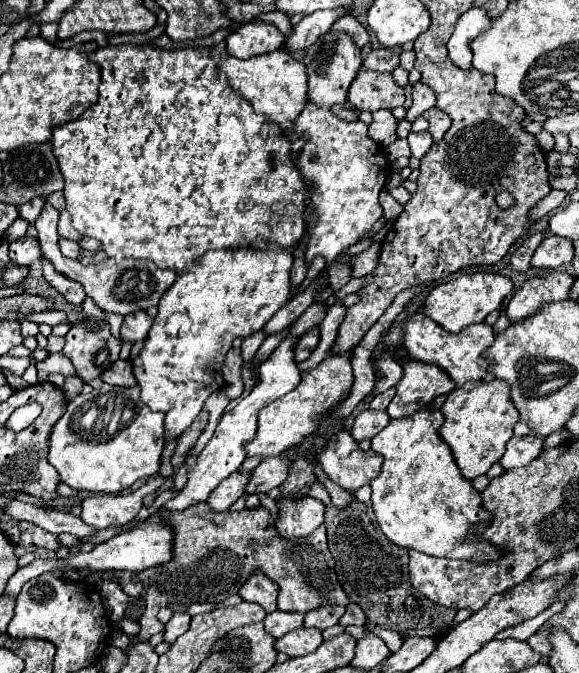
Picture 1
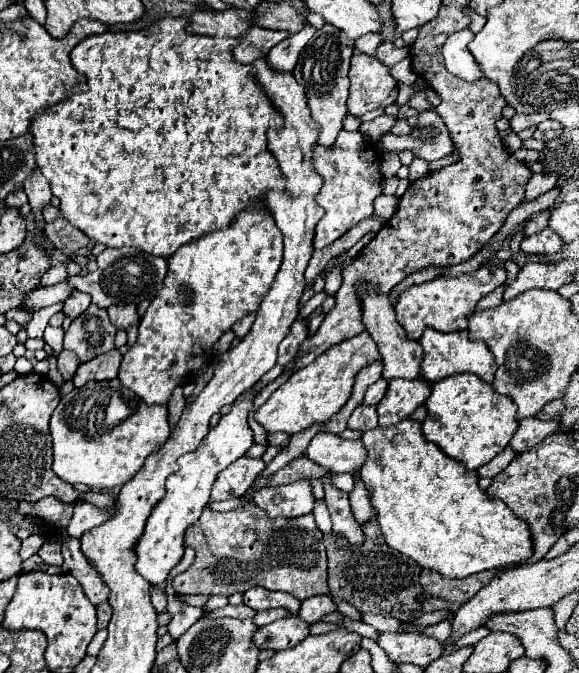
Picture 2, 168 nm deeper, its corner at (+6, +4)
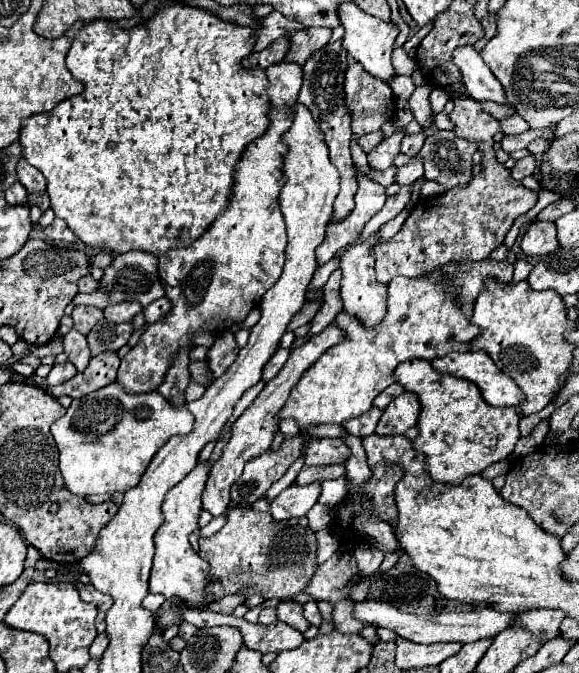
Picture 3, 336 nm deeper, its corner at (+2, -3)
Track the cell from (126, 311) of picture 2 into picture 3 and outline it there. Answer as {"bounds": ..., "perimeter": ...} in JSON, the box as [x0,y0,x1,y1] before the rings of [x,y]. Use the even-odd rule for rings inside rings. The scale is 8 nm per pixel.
{"bounds":[105,302,143,322],"perimeter":[[[119,302],[119,304],[109,304],[105,308],[105,318],[111,322],[131,322],[133,316],[137,312],[141,312],[143,308],[139,306],[139,302]]]}

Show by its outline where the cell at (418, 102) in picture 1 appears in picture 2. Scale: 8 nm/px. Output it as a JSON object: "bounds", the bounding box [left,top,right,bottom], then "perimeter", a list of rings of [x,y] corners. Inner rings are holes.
{"bounds":[359,115,397,141],"perimeter":[[[381,115],[369,123],[361,123],[359,131],[363,131],[363,135],[367,135],[371,141],[377,141],[385,131],[389,131],[393,125],[395,125],[397,117],[391,117],[391,115]]]}

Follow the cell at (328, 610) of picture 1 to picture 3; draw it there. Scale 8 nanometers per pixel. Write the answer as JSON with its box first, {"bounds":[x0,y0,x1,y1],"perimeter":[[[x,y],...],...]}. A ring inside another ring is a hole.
{"bounds":[303,600,321,626],"perimeter":[[[309,600],[309,602],[303,606],[303,612],[305,612],[305,618],[307,618],[313,626],[319,626],[319,624],[321,624],[321,614],[319,614],[319,608],[317,608],[317,602],[315,602],[315,600]]]}

